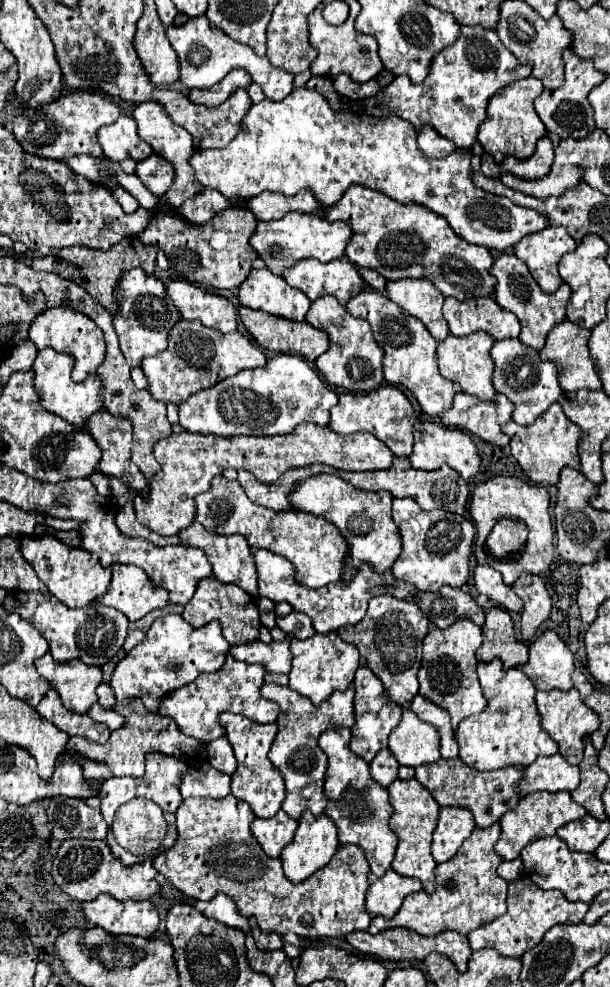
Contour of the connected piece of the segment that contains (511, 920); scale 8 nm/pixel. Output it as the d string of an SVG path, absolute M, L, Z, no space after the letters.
M518 878L508 884L508 912L496 918L492 924L480 926L468 934L472 950L496 948L500 954L510 958L520 958L526 950L534 948L544 934L556 924L578 924L588 912L584 902L568 902L560 890L540 890L530 878Z

